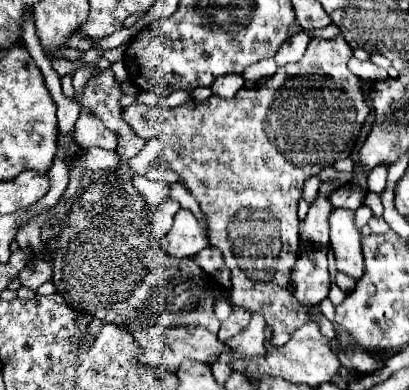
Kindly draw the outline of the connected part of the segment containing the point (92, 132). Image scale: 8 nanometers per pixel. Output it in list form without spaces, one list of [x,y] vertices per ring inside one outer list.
[[[85,108],[81,110],[81,116],[75,124],[75,140],[79,142],[81,148],[105,148],[105,150],[115,150],[117,148],[117,136],[107,130],[97,116],[87,112]]]

